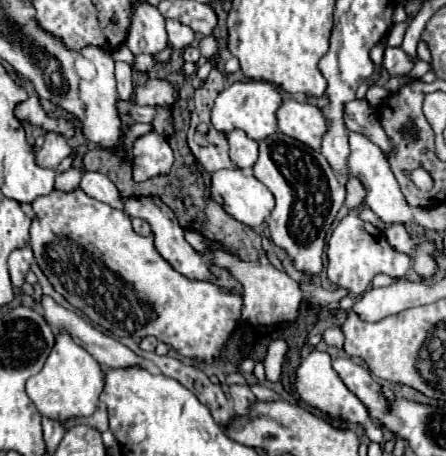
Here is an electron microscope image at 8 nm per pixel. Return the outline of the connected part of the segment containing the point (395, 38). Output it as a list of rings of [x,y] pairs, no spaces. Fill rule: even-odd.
[[[409,21],[393,24],[386,37],[386,45],[390,47],[399,47],[403,41],[405,31],[409,26]]]

